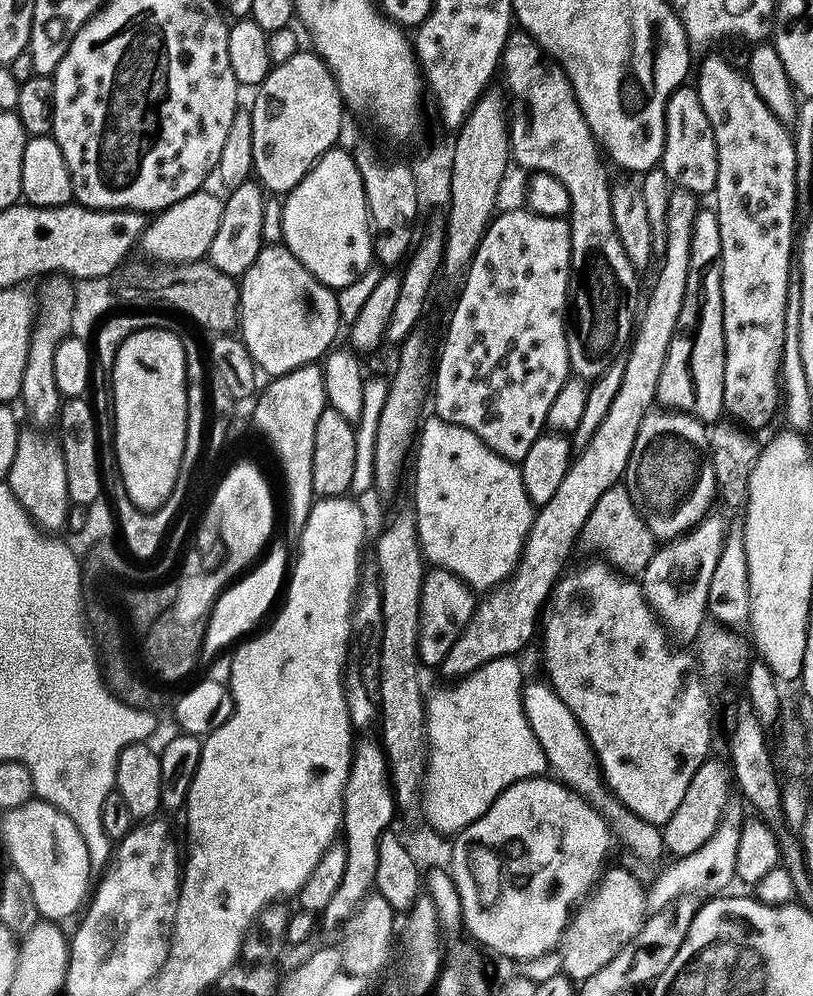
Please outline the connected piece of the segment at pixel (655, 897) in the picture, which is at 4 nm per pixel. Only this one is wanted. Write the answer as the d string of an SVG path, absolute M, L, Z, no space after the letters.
M736 802L729 803L724 809L724 817L720 819L718 830L699 850L694 854L686 854L675 861L673 868L664 869L658 878L647 887L644 897L648 903L649 915L656 914L667 909L672 903L680 899L685 890L696 890L692 888L705 888L708 894L720 894L725 891L728 883L737 879L736 863L738 862L738 842L740 829L746 820L746 815Z

